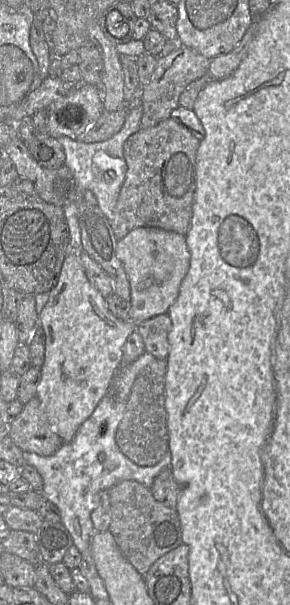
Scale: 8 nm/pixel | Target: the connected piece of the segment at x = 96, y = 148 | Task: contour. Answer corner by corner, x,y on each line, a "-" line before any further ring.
142,105
130,107
130,113
122,129
106,141
84,143
77,140
77,138
72,139
66,136
57,138
65,150
65,165
70,169
77,184
81,188
90,190
94,193
100,209
109,221
113,219
114,208
127,172
123,146
131,135
141,129
142,114

